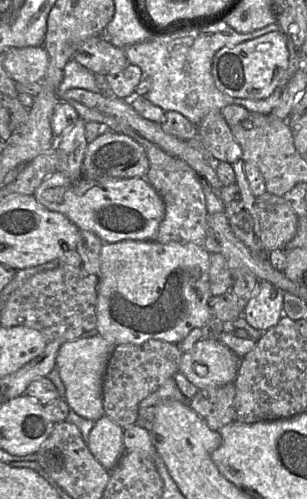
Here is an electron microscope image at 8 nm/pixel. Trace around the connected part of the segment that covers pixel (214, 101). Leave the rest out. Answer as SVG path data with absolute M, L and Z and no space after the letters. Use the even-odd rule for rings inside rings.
M223 19L181 28L170 33L149 33L148 41L125 47L124 53L129 63L138 66L150 79L151 89L144 97L165 112L179 112L198 127L209 112L222 110L228 105L240 105L249 112L263 115L268 115L277 106L283 87L277 88L269 97L262 100L232 98L216 87L211 71L213 57L223 47L233 47L274 31L282 31L277 23L251 33L238 33Z

